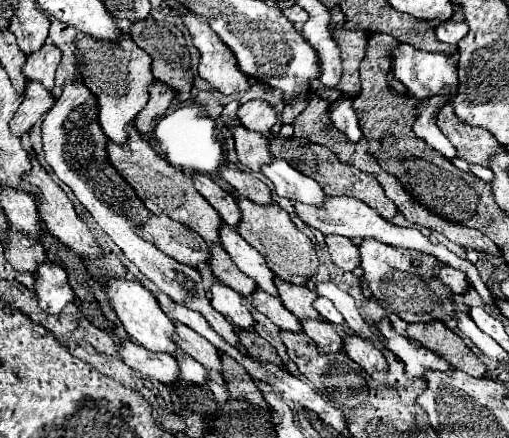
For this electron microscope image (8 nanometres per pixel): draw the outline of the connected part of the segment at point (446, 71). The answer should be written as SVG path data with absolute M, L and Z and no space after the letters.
M399 43L395 49L391 49L391 73L405 87L405 91L421 103L421 109L417 111L417 119L413 123L413 133L419 139L423 139L431 149L435 149L443 157L447 157L449 161L455 159L457 157L455 147L441 133L441 129L437 127L435 121L437 121L441 107L447 105L457 91L457 85L459 85L457 61L447 53L429 53L423 49L415 49L413 45L407 45L407 43Z

